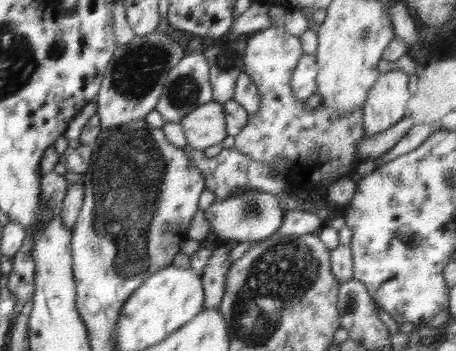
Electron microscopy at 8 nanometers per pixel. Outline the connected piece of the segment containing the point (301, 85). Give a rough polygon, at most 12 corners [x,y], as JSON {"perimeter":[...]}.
{"perimeter":[[304,54],[289,81],[292,96],[306,103],[317,93],[315,55]]}

